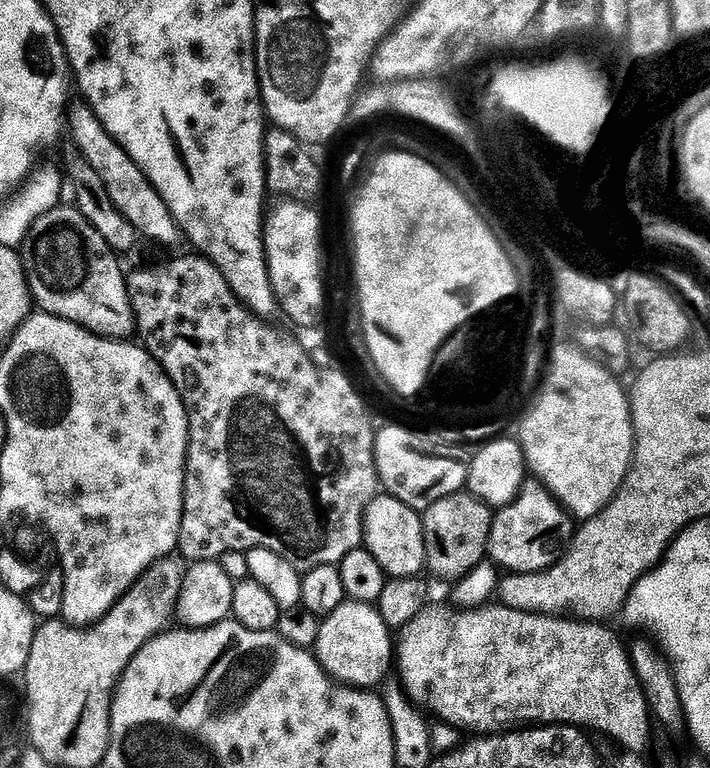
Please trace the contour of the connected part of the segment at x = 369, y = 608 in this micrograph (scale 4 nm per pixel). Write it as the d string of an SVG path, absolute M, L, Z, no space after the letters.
M345 599L338 610L323 617L314 655L333 680L350 688L375 689L394 668L394 632L386 626L379 607Z

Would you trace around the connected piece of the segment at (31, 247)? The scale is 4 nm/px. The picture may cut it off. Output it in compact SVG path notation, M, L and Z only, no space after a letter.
M57 206L38 218L22 245L22 259L28 288L39 311L74 322L109 340L123 340L136 332L126 272L120 269L121 257L76 207Z

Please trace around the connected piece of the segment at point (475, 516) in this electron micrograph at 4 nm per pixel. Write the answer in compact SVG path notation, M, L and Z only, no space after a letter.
M467 490L450 494L434 502L434 506L423 509L427 571L432 571L440 580L450 582L460 581L470 575L488 556L493 515L493 509Z

